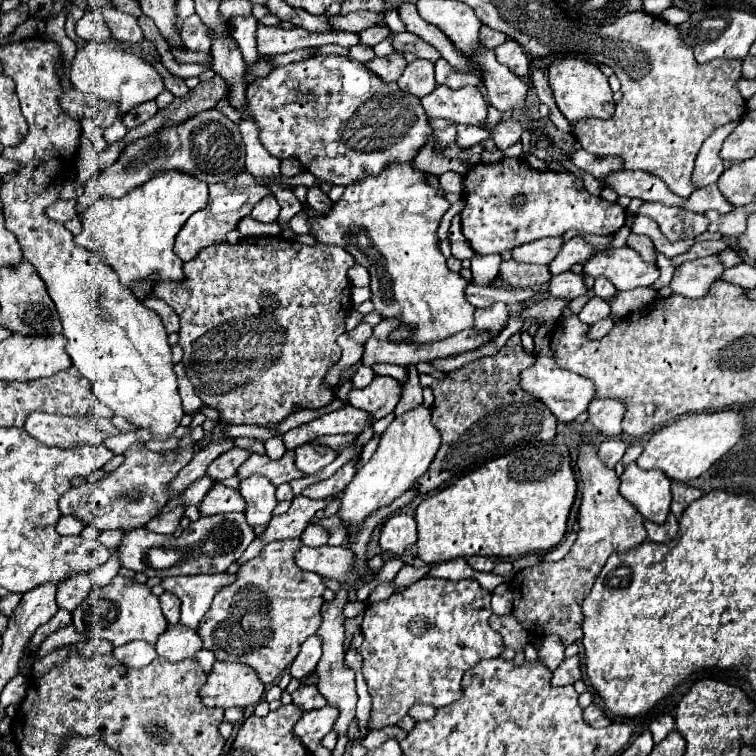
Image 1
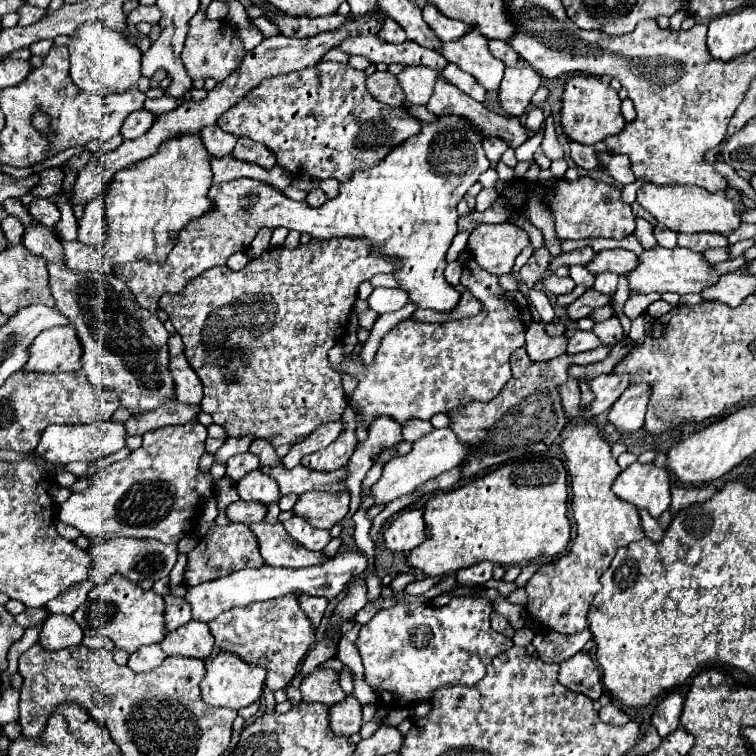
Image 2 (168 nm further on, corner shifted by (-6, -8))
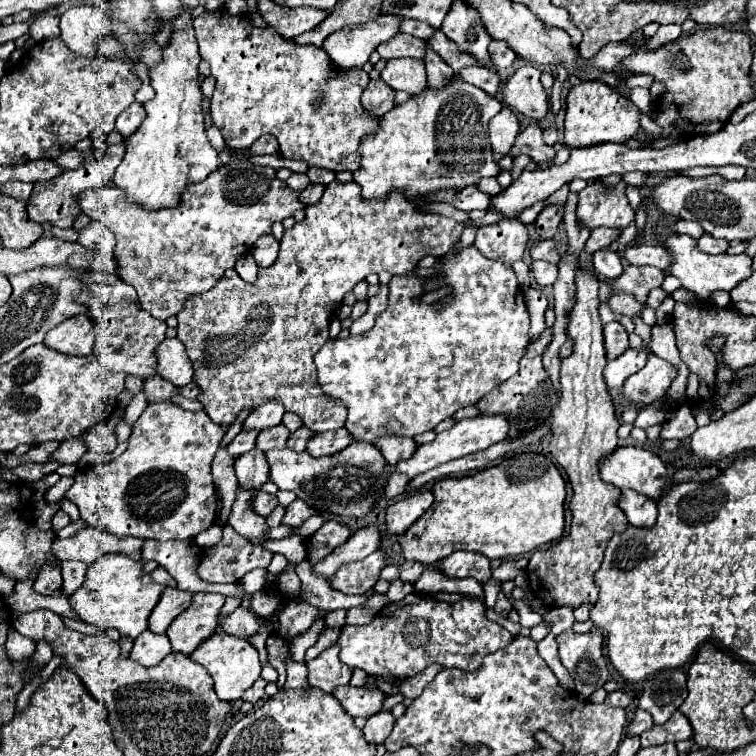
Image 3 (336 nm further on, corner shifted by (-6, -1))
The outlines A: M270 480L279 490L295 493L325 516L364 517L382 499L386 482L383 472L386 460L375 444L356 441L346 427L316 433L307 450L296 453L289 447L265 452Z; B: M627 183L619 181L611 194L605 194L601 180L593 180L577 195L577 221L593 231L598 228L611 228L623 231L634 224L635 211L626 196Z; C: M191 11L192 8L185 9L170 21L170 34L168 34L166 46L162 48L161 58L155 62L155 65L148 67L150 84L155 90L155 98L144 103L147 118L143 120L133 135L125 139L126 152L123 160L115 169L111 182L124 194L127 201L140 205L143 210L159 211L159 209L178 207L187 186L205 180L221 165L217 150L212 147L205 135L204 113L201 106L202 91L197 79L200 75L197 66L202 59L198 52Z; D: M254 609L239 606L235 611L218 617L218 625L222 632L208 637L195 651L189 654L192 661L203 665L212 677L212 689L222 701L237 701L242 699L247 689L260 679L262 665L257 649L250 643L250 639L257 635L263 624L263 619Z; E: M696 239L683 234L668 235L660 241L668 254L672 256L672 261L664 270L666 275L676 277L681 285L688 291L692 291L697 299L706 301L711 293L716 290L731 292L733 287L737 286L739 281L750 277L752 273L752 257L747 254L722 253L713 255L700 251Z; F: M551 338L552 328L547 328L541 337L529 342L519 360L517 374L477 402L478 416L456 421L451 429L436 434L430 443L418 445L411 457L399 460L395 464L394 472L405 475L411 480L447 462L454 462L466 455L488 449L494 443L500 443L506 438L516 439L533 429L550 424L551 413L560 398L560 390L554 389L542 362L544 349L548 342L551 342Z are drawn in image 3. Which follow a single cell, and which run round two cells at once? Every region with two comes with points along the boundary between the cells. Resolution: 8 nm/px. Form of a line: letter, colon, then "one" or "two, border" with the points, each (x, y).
A: two, border (353, 439), (345, 448), (333, 454), (313, 456), (306, 451)
B: one
C: one
D: two, border (222, 632), (227, 632), (249, 641)
E: one
F: two, border (478, 416), (502, 414), (507, 419), (509, 425), (507, 437)

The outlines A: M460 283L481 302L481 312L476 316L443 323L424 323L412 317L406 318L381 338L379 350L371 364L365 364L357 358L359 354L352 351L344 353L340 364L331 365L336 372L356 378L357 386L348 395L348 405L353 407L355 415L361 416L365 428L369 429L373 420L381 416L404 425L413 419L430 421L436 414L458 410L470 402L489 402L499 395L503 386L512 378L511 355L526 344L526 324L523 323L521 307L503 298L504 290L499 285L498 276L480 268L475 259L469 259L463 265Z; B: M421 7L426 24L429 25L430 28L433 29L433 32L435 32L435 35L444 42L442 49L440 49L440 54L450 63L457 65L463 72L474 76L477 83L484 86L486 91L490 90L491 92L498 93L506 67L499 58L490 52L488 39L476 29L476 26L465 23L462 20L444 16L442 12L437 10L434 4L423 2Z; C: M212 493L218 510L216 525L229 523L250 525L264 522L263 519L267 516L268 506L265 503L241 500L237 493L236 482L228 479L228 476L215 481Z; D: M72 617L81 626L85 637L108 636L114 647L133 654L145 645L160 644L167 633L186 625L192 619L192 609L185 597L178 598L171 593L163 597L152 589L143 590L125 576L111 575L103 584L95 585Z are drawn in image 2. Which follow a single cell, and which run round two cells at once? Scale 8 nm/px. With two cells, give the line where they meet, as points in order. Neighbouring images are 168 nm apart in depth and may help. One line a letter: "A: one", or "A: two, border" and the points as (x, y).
A: one
B: two, border (476, 29), (467, 31), (459, 39), (444, 42)
C: two, border (240, 499), (233, 502), (226, 509), (226, 516), (230, 522)
D: two, border (164, 597), (164, 627), (168, 632)

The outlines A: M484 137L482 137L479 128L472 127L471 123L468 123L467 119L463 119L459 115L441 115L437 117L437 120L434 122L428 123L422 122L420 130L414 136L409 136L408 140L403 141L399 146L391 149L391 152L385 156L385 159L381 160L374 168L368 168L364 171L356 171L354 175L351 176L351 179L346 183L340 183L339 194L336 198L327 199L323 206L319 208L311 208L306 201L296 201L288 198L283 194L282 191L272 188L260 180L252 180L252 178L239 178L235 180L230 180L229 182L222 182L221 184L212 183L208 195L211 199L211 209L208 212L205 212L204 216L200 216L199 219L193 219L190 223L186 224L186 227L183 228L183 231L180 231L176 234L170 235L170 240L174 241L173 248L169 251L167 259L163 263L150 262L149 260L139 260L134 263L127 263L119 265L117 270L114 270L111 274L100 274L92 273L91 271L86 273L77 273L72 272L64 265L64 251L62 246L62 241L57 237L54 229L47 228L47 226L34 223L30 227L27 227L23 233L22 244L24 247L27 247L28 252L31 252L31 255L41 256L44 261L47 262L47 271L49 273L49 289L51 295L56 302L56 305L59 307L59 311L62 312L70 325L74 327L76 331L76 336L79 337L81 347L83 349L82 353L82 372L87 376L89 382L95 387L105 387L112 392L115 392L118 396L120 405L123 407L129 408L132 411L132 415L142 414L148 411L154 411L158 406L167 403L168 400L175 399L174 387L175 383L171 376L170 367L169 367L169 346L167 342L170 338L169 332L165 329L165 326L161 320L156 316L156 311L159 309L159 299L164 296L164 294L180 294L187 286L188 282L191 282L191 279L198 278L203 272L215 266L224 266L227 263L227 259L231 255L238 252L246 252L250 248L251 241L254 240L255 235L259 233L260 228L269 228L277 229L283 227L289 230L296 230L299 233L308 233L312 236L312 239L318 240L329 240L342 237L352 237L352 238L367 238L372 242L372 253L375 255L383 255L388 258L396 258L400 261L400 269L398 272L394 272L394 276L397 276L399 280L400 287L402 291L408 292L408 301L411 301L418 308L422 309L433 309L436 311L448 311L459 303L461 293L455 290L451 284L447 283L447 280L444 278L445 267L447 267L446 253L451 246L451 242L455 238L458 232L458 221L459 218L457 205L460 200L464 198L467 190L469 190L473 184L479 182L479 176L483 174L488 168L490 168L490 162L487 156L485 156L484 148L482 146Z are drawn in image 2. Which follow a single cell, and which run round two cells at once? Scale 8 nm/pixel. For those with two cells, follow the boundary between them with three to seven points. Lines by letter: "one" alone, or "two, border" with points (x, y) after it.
A: two, border (111, 273), (117, 275), (123, 281), (141, 307), (155, 313)

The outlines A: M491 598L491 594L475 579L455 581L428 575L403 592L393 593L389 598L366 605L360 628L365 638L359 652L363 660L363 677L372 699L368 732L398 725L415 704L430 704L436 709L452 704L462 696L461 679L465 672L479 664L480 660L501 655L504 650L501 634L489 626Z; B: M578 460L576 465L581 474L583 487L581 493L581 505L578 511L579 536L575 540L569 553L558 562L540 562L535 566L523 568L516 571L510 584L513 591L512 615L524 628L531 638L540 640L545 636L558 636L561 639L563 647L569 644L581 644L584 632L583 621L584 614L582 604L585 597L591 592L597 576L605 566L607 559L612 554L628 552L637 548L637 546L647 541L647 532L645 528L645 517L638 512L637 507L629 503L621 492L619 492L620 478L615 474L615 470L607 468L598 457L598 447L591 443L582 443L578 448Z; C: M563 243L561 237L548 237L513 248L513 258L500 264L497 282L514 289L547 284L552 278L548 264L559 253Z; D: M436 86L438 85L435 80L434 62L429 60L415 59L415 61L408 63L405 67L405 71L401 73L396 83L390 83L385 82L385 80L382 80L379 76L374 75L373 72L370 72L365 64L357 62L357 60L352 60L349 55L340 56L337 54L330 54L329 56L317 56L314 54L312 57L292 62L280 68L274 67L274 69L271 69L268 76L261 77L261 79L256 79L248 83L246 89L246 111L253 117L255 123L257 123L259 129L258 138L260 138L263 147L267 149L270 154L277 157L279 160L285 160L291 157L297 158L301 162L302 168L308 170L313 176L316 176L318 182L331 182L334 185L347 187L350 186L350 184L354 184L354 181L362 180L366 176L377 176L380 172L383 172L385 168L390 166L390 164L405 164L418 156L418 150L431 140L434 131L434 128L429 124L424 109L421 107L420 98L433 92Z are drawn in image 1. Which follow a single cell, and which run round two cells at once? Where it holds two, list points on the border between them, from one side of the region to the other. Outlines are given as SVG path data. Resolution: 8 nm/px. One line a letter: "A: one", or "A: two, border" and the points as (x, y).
A: one
B: one
C: two, border (512, 259), (530, 263), (547, 266)
D: two, border (396, 83), (402, 91), (406, 91), (419, 99)

